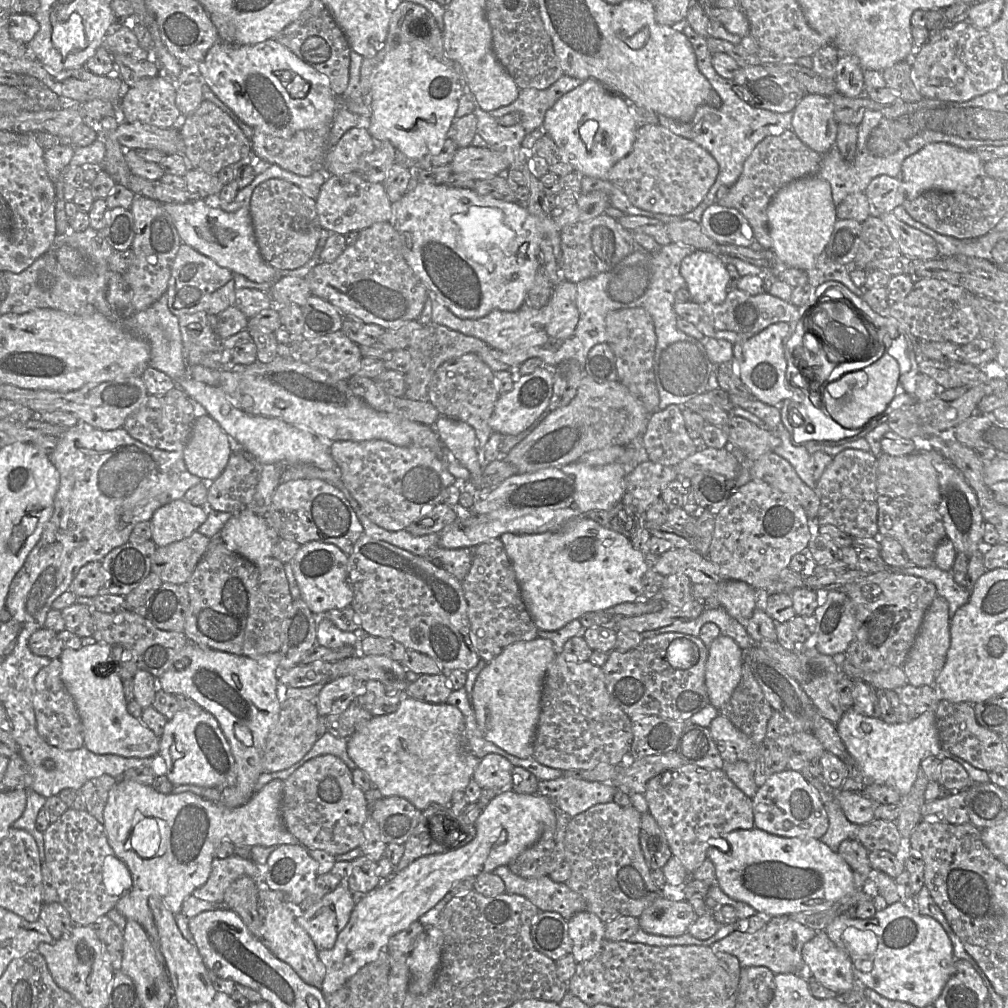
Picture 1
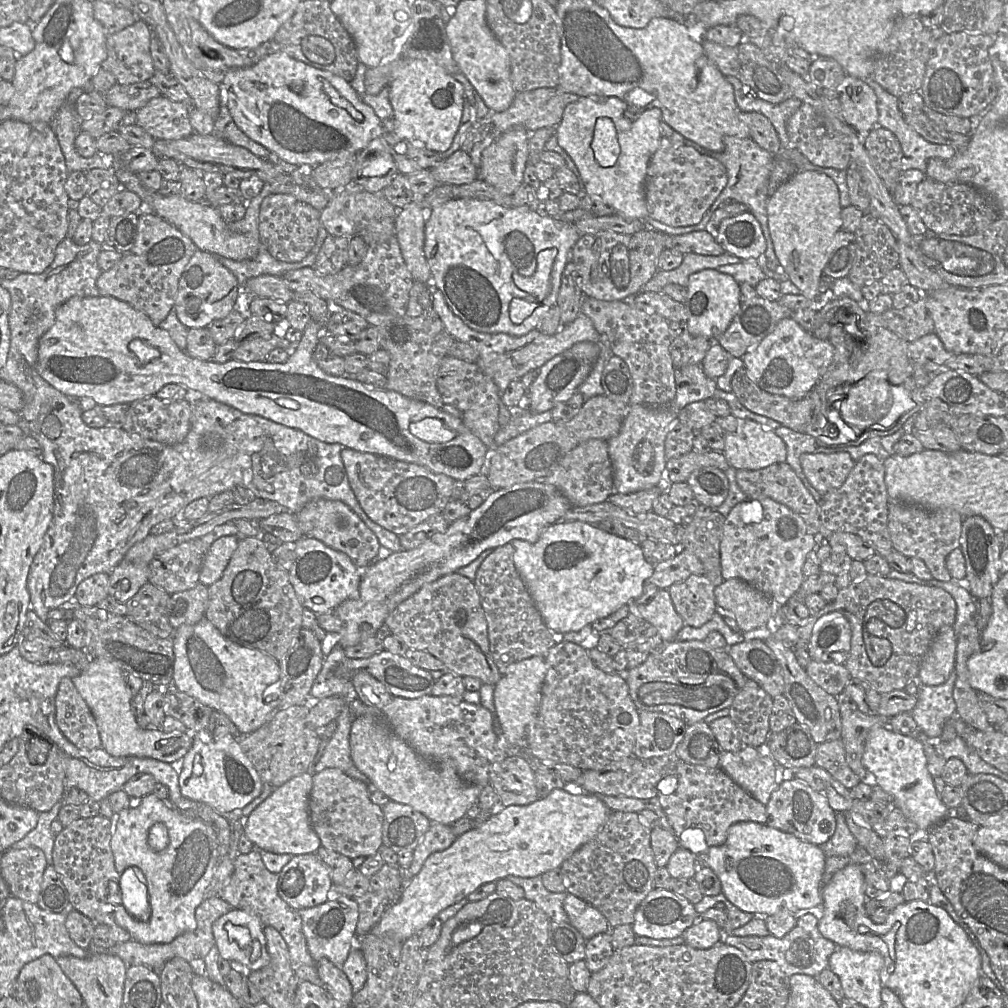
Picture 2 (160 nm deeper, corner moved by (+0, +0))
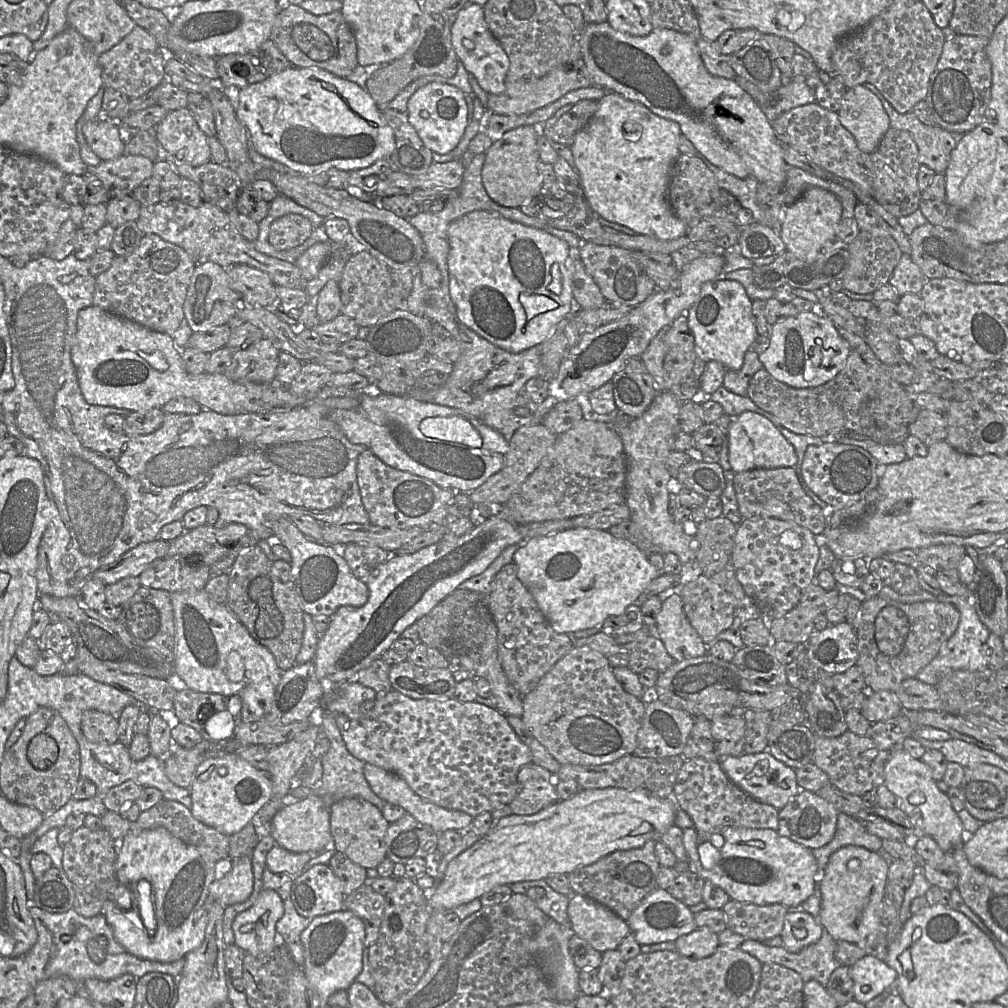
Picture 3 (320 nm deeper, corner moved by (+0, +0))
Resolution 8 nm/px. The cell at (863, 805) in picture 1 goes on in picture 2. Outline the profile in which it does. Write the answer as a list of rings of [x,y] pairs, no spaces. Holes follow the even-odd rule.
[[[814,765],[791,770],[794,770],[795,779],[806,783],[824,796],[835,812],[848,812],[851,809],[853,802],[851,791],[834,779],[825,769]]]

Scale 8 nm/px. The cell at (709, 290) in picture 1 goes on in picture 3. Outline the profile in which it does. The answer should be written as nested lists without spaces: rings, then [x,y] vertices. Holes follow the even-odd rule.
[[[734,280],[706,282],[694,304],[685,313],[698,353],[706,362],[721,362],[727,370],[740,370],[747,351],[759,337],[752,318],[752,302],[744,287]]]

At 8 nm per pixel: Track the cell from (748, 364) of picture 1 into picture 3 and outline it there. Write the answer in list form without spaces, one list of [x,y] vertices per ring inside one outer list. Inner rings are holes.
[[[812,311],[788,317],[772,325],[769,342],[767,350],[759,354],[764,369],[776,380],[797,389],[817,387],[833,379],[843,369],[851,352],[850,344],[839,334],[834,322]]]

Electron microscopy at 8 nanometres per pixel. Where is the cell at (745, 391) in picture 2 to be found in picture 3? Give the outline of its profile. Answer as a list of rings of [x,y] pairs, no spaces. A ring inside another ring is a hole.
[[[851,351],[843,369],[830,381],[812,388],[793,388],[776,380],[767,370],[757,371],[749,381],[747,397],[759,408],[776,416],[780,424],[799,435],[825,437],[841,430],[852,430],[880,444],[904,443],[910,435],[908,428],[918,417],[919,406],[909,387],[891,378],[884,370],[877,370],[866,363],[860,354]]]

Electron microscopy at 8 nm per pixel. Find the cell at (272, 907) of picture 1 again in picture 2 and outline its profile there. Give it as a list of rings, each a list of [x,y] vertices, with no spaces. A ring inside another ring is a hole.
[[[328,959],[316,962],[324,989],[341,1005],[351,1007],[354,992],[345,973]]]

